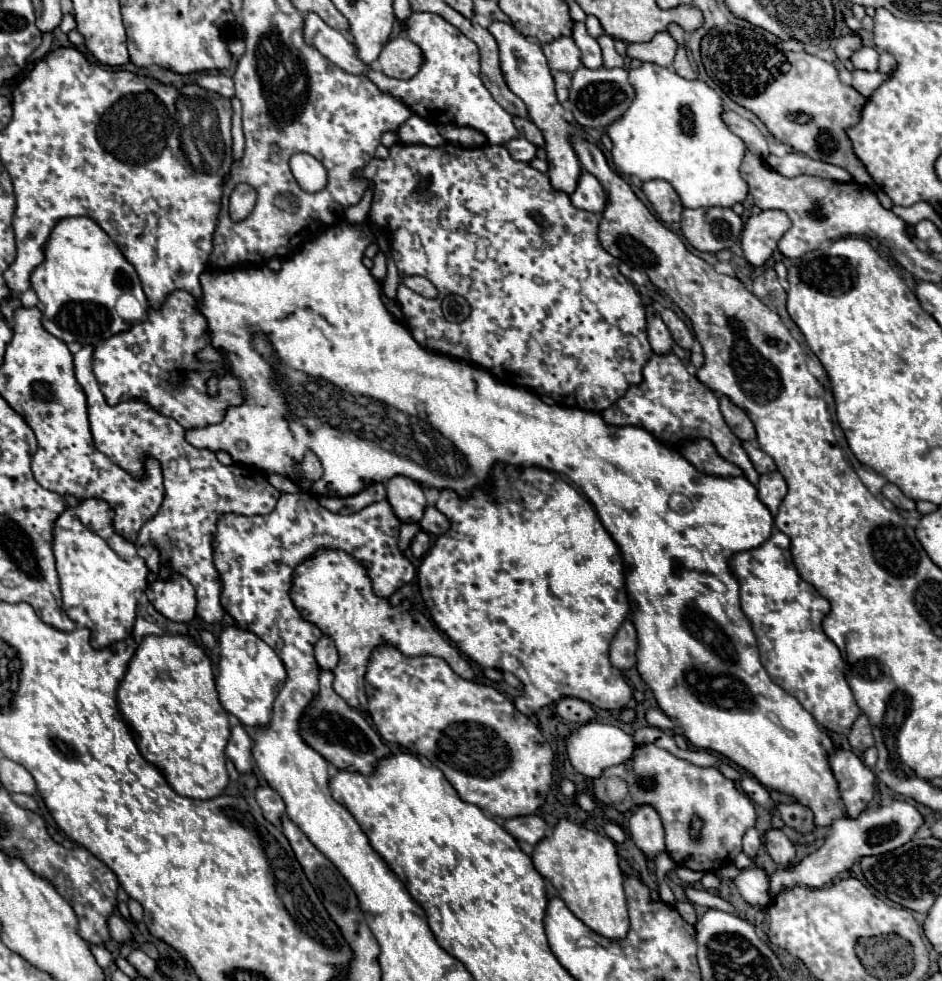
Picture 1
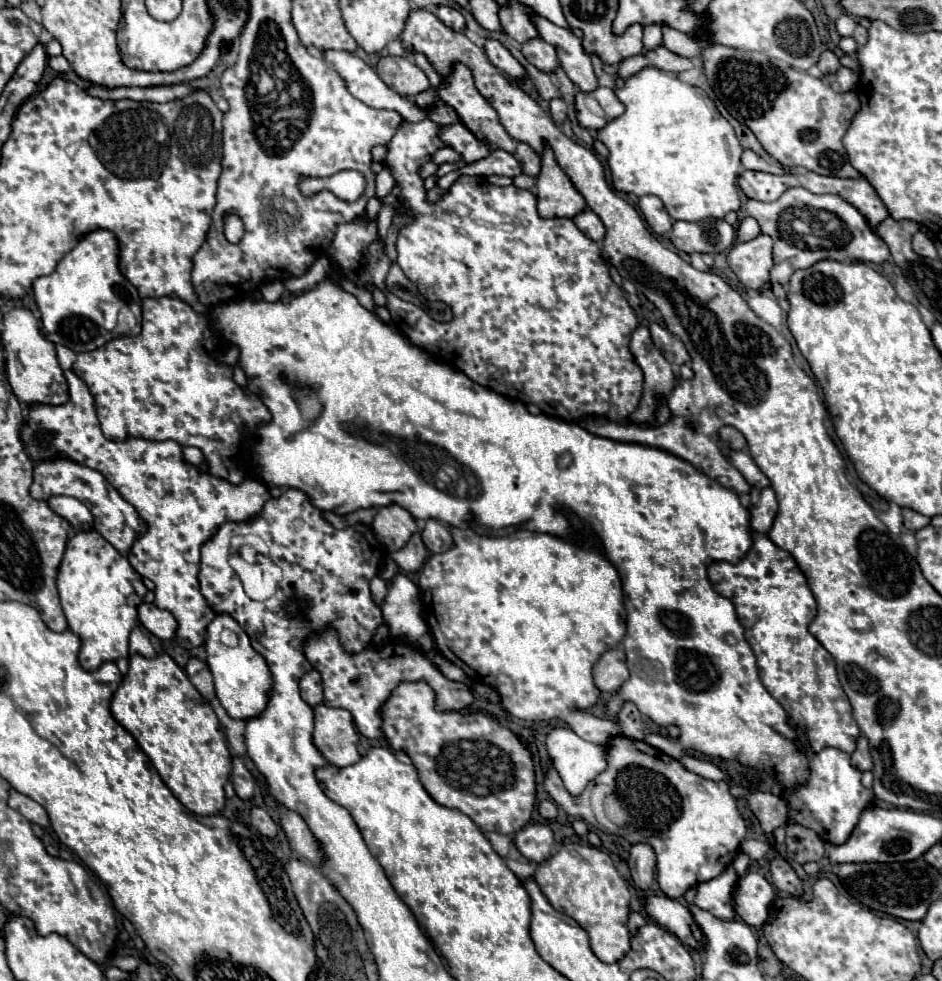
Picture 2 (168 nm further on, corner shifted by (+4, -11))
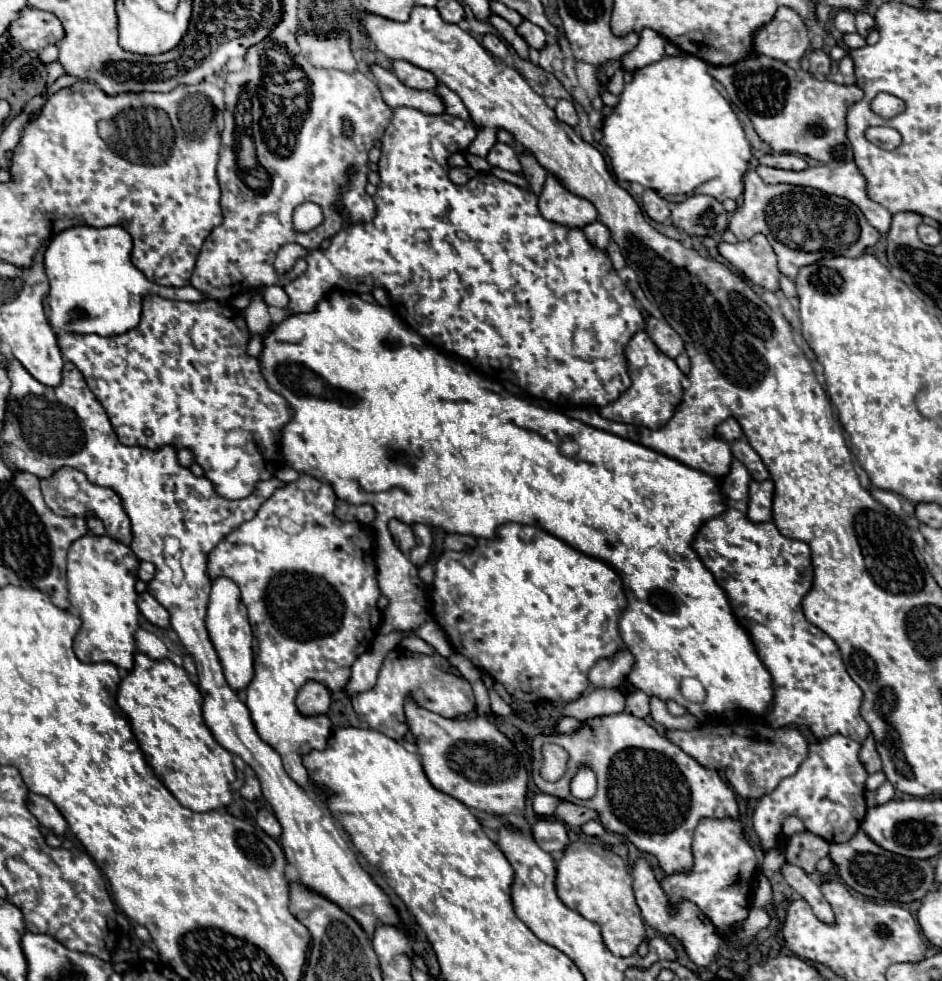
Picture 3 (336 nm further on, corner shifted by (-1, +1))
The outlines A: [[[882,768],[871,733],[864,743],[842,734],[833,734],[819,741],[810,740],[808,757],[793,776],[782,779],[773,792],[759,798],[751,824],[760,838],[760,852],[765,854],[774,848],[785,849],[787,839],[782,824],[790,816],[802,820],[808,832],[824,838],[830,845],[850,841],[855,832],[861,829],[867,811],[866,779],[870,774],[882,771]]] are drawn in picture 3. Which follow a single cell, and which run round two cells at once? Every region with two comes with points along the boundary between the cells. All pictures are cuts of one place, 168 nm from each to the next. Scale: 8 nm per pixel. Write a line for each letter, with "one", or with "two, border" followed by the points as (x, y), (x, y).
A: two, border (861, 743), (858, 759), (869, 774)

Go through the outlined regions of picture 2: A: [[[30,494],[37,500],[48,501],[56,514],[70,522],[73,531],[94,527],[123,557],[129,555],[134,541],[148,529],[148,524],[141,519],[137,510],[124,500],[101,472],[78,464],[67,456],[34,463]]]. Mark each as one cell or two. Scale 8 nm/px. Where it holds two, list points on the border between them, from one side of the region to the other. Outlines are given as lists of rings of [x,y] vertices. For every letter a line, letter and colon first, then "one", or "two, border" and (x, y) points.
A: two, border (48, 501), (57, 494), (72, 496), (78, 499), (93, 517), (93, 526)

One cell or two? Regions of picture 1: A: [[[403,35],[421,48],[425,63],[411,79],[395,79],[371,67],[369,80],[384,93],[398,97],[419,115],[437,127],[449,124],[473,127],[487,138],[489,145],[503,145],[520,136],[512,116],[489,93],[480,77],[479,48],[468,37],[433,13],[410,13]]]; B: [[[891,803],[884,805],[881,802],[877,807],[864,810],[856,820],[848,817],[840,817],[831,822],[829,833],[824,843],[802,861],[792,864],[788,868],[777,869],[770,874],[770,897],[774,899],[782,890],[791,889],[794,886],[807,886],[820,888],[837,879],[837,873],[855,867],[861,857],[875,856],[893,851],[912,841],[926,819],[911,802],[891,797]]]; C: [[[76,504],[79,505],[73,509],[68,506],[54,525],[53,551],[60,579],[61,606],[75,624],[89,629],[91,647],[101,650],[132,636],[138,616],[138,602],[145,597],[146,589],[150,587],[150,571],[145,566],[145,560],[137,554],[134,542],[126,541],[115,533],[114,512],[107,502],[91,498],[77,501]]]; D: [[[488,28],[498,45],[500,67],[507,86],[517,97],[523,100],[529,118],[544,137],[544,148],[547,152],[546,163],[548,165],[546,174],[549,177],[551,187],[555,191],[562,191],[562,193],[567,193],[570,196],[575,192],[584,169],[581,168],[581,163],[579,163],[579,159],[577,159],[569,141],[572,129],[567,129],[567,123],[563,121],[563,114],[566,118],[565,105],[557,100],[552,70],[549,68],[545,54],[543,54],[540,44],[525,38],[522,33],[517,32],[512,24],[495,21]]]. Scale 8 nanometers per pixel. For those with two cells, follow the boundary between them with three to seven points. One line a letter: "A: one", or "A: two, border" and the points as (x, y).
A: one
B: one
C: one
D: one

